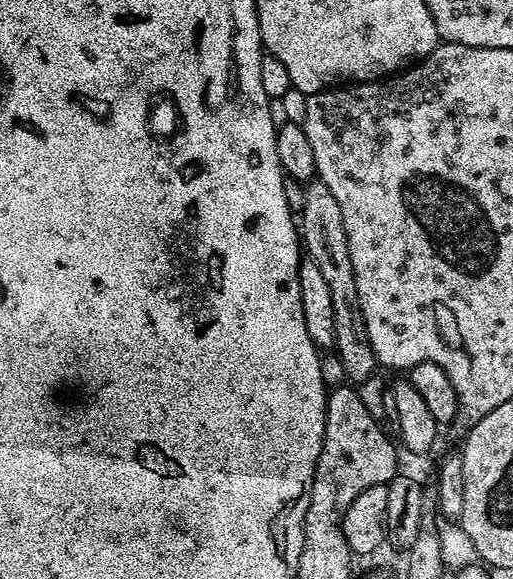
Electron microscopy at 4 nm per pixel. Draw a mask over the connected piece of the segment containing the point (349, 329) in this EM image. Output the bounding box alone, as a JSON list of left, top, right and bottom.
[298,181,378,380]

